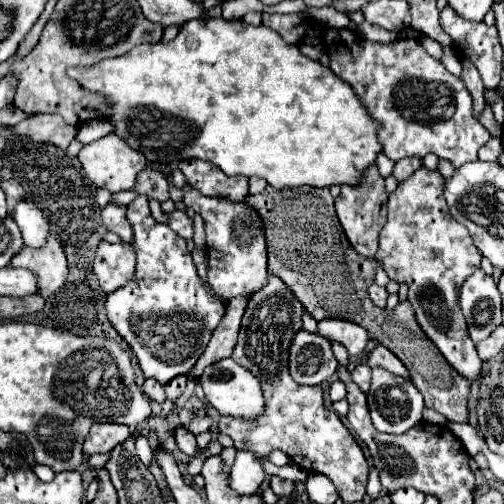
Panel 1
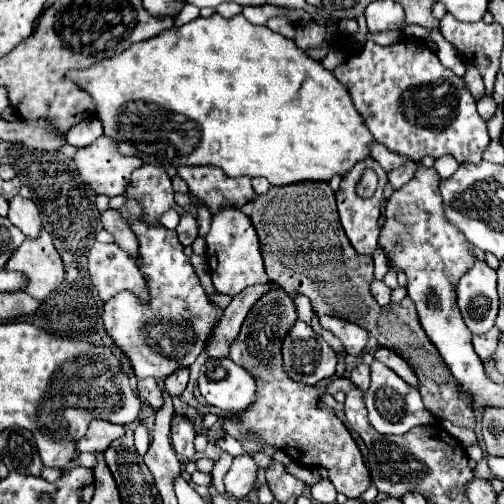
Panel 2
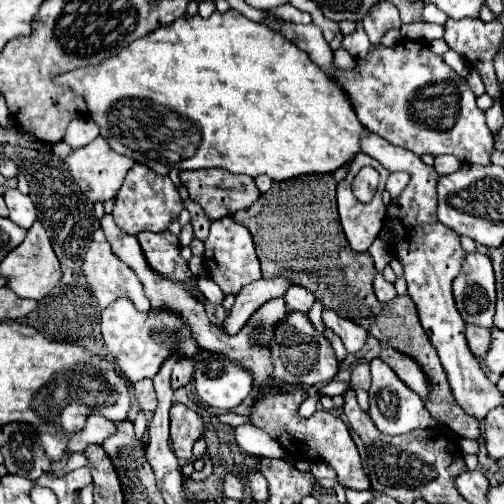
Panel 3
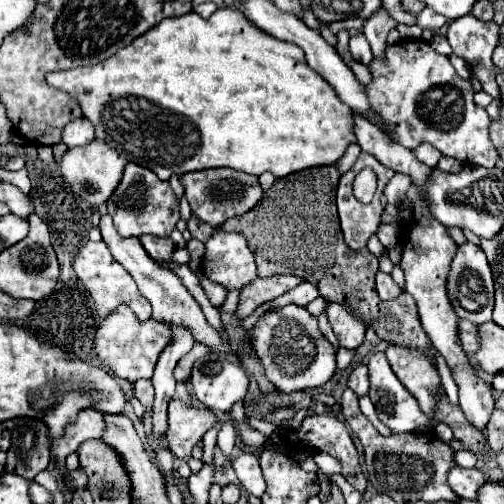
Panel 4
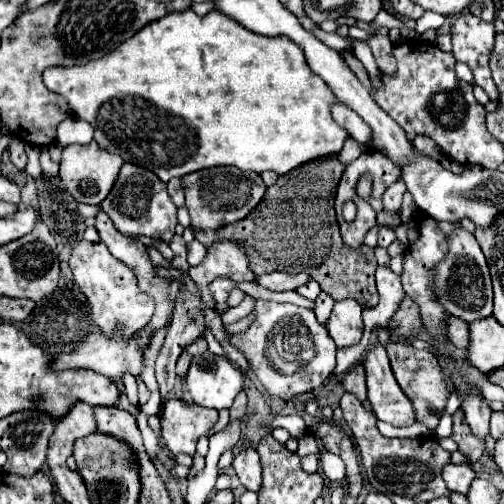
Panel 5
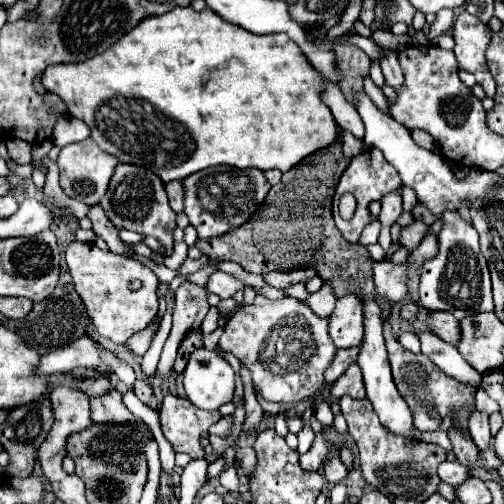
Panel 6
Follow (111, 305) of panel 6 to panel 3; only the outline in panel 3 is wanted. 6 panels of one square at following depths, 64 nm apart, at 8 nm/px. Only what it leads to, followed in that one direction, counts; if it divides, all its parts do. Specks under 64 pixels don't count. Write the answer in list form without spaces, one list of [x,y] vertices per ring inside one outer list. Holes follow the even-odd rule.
[[[92,242],[92,244],[88,246],[88,252],[86,252],[84,260],[82,260],[82,274],[84,274],[86,282],[88,282],[88,288],[90,288],[92,294],[96,296],[100,308],[106,308],[106,306],[110,306],[116,298],[126,296],[126,298],[132,300],[132,304],[134,304],[140,312],[148,312],[148,310],[150,310],[150,302],[148,302],[148,298],[144,296],[142,284],[136,280],[134,272],[130,272],[130,268],[112,254],[112,248],[110,248],[108,242],[100,242],[100,244],[98,244],[98,242]]]

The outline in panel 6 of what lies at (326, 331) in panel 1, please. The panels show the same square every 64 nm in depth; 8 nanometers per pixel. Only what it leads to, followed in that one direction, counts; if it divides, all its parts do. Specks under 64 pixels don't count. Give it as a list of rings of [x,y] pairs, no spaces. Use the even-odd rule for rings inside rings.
[[[346,294],[336,300],[336,308],[330,316],[330,336],[334,346],[340,348],[354,348],[362,342],[362,304],[354,294]]]

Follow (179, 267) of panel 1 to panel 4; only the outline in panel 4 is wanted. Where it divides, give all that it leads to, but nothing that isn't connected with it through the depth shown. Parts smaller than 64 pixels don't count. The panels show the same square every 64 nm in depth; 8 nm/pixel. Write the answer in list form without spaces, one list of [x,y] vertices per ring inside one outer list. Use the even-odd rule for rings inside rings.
[[[140,236],[142,246],[154,260],[170,260],[170,254],[174,250],[174,242],[170,238],[158,238],[158,236]],[[118,308],[112,312],[104,324],[100,324],[96,332],[96,340],[92,346],[92,362],[104,366],[112,376],[118,376],[128,382],[136,382],[140,378],[150,378],[154,372],[154,364],[158,360],[160,348],[168,344],[168,326],[156,320],[148,320],[140,324],[130,308]]]

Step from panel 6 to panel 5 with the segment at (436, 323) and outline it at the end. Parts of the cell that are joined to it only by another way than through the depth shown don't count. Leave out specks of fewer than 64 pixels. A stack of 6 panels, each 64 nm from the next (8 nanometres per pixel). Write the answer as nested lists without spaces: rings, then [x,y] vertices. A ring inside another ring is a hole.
[[[448,316],[446,320],[448,320],[448,322],[444,322],[444,326],[448,326],[448,328],[444,328],[448,332],[446,338],[454,348],[458,348],[462,352],[468,342],[468,324],[460,318],[454,318],[454,316]]]

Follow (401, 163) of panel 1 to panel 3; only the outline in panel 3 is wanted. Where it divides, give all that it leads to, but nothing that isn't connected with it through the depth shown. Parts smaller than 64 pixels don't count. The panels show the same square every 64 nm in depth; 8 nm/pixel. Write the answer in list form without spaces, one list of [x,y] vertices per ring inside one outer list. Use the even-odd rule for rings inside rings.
[[[392,172],[386,182],[386,190],[390,192],[392,198],[396,198],[408,186],[408,182],[410,182],[410,176],[406,172]]]

